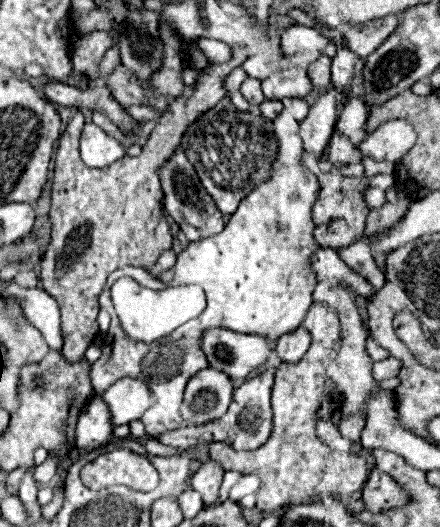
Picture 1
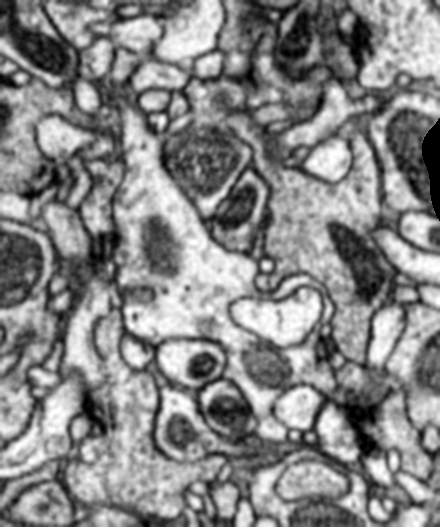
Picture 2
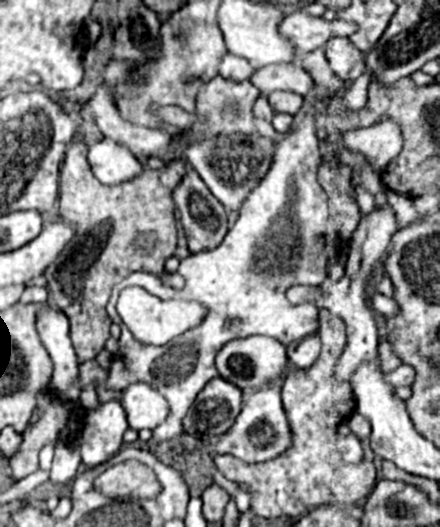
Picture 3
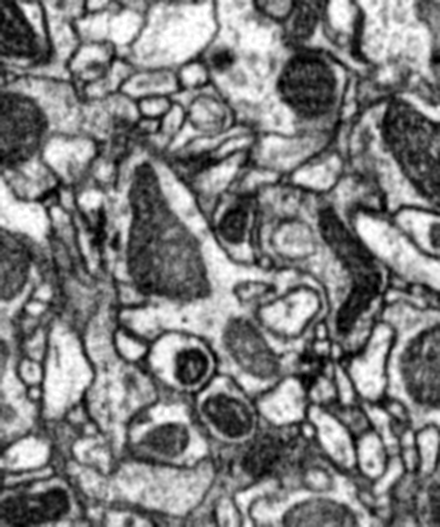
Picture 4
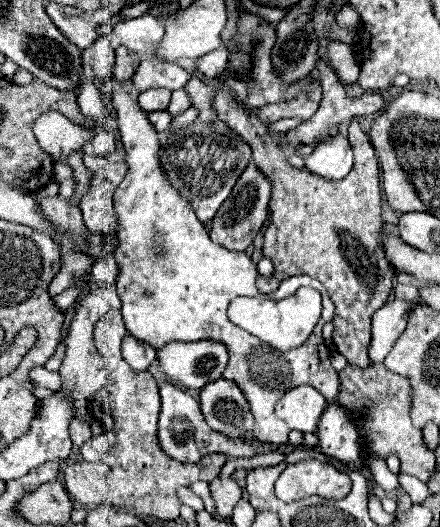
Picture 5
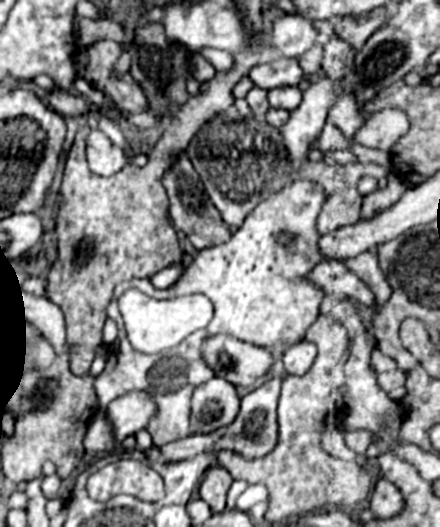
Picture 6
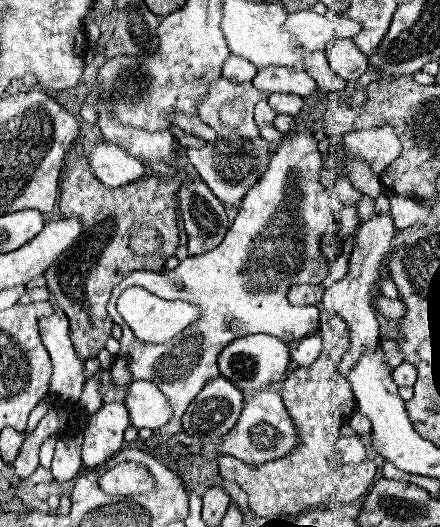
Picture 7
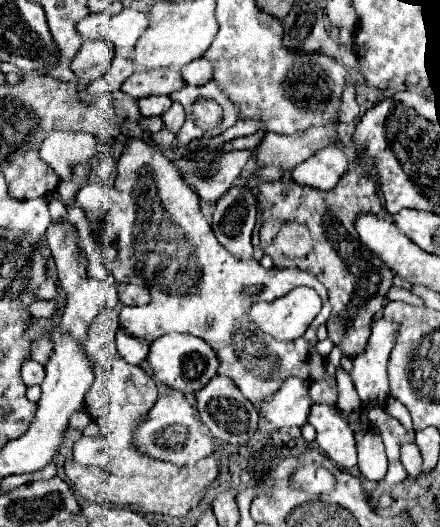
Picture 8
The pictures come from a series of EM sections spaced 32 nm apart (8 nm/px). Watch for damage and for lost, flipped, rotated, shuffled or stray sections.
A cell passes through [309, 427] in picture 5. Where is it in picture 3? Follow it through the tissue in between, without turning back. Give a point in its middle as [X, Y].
[144, 409]

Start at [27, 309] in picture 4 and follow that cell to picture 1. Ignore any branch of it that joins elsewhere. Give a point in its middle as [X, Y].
[325, 264]

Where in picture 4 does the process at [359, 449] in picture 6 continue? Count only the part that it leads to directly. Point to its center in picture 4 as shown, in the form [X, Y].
[78, 415]

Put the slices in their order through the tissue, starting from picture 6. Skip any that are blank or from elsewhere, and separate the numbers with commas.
6, 1, 5, 2, 3, 7, 8, 4

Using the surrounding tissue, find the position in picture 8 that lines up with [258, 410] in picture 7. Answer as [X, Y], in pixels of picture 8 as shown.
[181, 410]

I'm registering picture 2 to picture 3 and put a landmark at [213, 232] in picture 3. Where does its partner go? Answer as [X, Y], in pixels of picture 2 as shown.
[226, 232]

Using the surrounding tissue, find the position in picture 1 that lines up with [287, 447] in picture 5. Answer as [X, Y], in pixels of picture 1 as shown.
[145, 437]

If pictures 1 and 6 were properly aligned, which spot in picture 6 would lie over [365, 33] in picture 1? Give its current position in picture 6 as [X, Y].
[358, 23]

